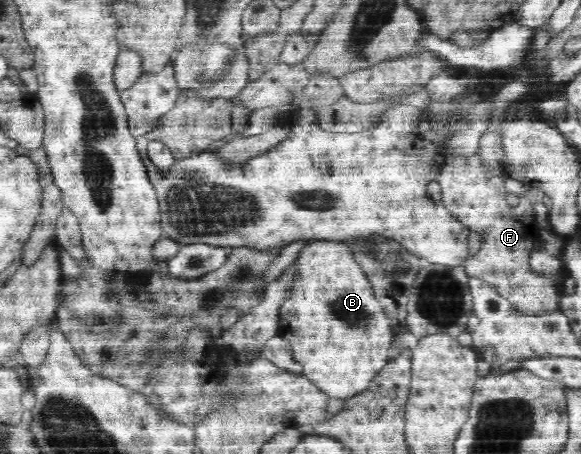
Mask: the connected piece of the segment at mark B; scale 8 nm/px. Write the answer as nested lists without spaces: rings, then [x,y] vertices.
[[[309,241],[302,246],[293,266],[294,278],[287,284],[286,298],[279,308],[279,334],[291,342],[295,360],[303,366],[303,374],[331,398],[352,397],[368,390],[369,384],[388,363],[387,350],[394,338],[391,324],[373,297],[369,281],[353,261],[348,246],[339,242]]]

